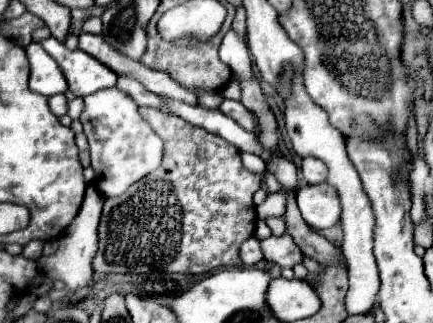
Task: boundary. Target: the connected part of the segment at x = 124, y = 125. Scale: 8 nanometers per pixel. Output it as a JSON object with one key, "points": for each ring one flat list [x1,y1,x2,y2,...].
{"points":[[107,88,107,90,99,90,91,96,85,98,85,110,81,114,81,124,83,124,83,132,89,140,89,148,91,148,91,166,95,170,95,188,101,192,101,196,111,198,111,196,119,196,123,194,133,182,141,180,143,176,147,176,149,172,153,172,159,164,161,164,161,156,163,156,163,142,161,138,151,130,151,126,141,118,141,114,137,112,137,104,123,94,117,88]]}

